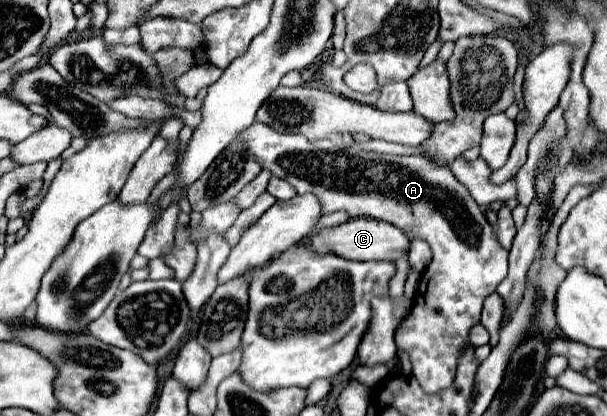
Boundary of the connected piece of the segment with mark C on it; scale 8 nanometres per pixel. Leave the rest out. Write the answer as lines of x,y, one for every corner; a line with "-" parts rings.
350,219
338,227
332,229
324,229
320,231
314,241
312,241
316,251
332,251
338,253
344,259
352,259
352,261
398,261
400,257
404,257
410,249
410,239
406,237
406,233
398,227
394,227
388,221
380,221
380,219

